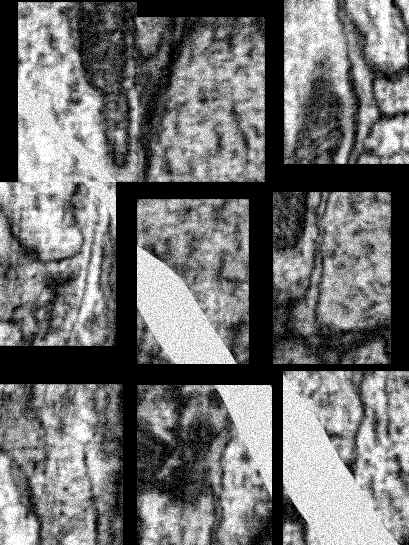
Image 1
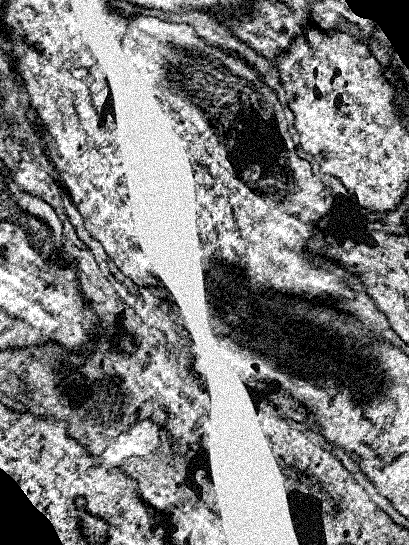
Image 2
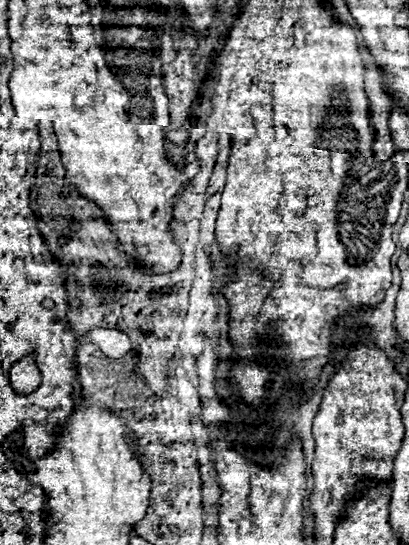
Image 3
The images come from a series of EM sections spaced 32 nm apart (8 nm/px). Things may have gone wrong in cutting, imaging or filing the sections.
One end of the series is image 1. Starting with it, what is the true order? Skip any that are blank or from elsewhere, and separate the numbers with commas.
1, 3, 2

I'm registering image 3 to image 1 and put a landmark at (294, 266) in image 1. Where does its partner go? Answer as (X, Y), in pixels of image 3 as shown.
(370, 281)

